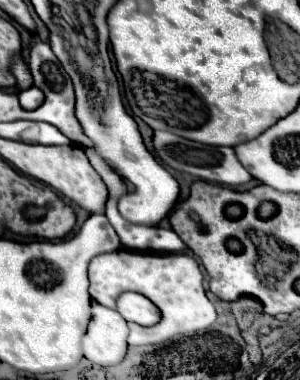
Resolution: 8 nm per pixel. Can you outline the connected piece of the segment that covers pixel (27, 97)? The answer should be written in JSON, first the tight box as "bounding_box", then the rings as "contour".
{"bounding_box":[18,86,44,110],"contour":[[[32,86],[29,89],[26,88],[26,92],[18,92],[20,96],[20,106],[24,110],[34,110],[38,108],[44,102],[43,92],[36,86]]]}

